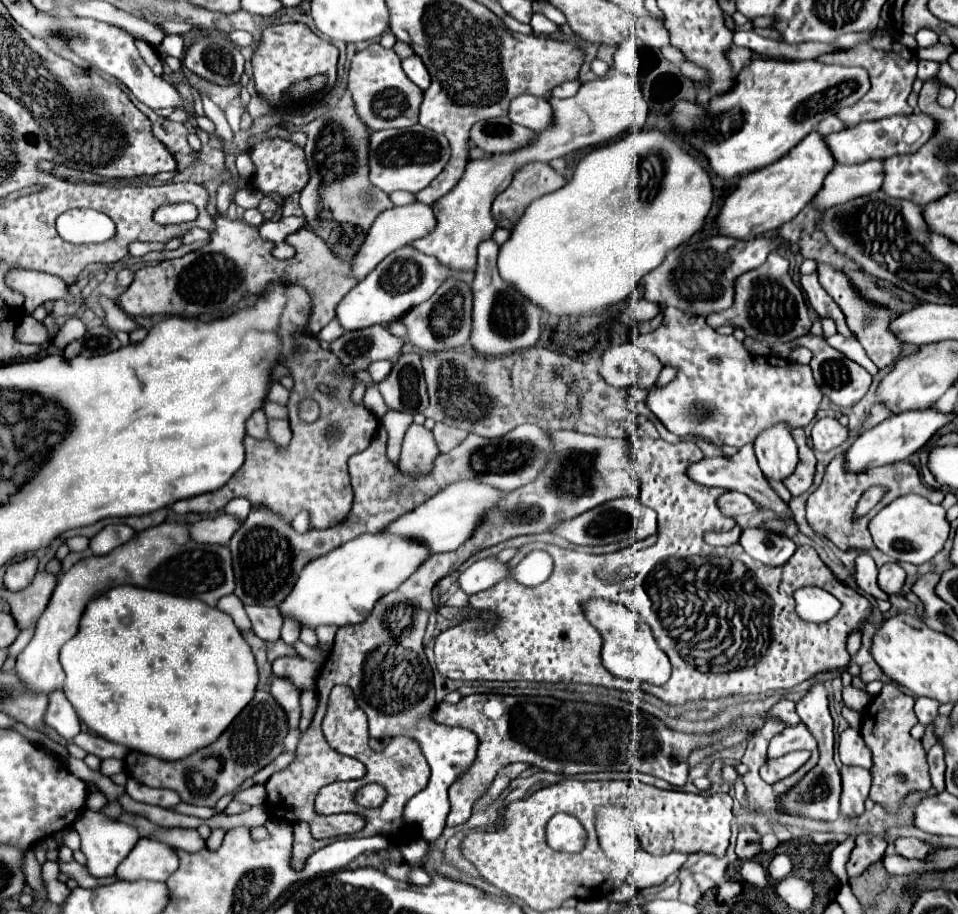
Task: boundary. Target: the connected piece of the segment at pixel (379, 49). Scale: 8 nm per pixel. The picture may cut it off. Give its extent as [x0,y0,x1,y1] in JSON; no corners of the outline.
[348,43,422,131]

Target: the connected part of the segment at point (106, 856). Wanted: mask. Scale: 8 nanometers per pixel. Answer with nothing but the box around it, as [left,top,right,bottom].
[74,809,140,877]

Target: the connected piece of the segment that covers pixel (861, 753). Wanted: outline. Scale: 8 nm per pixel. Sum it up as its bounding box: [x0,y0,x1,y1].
[840,727,872,769]

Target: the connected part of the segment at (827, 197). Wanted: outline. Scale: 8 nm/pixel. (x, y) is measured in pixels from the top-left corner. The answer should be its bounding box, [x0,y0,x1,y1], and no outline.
[812,159,884,211]

